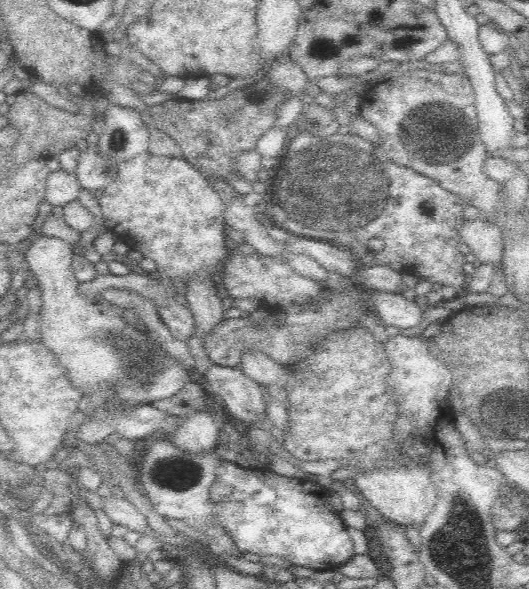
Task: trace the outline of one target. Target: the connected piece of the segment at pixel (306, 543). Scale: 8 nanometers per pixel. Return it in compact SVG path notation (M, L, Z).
M221 460L216 467L216 480L233 487L231 495L216 502L216 513L221 527L236 543L238 551L255 555L278 555L287 561L311 568L313 571L335 570L353 557L353 540L349 536L341 514L331 506L329 497L333 491L327 482L311 482L279 475L265 465L259 467L241 466L236 462Z

